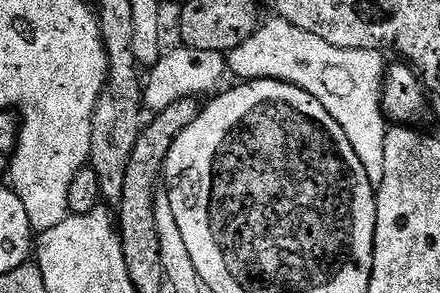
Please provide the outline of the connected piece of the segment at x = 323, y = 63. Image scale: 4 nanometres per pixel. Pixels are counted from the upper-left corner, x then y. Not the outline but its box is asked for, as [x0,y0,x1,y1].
[227,19,390,187]

